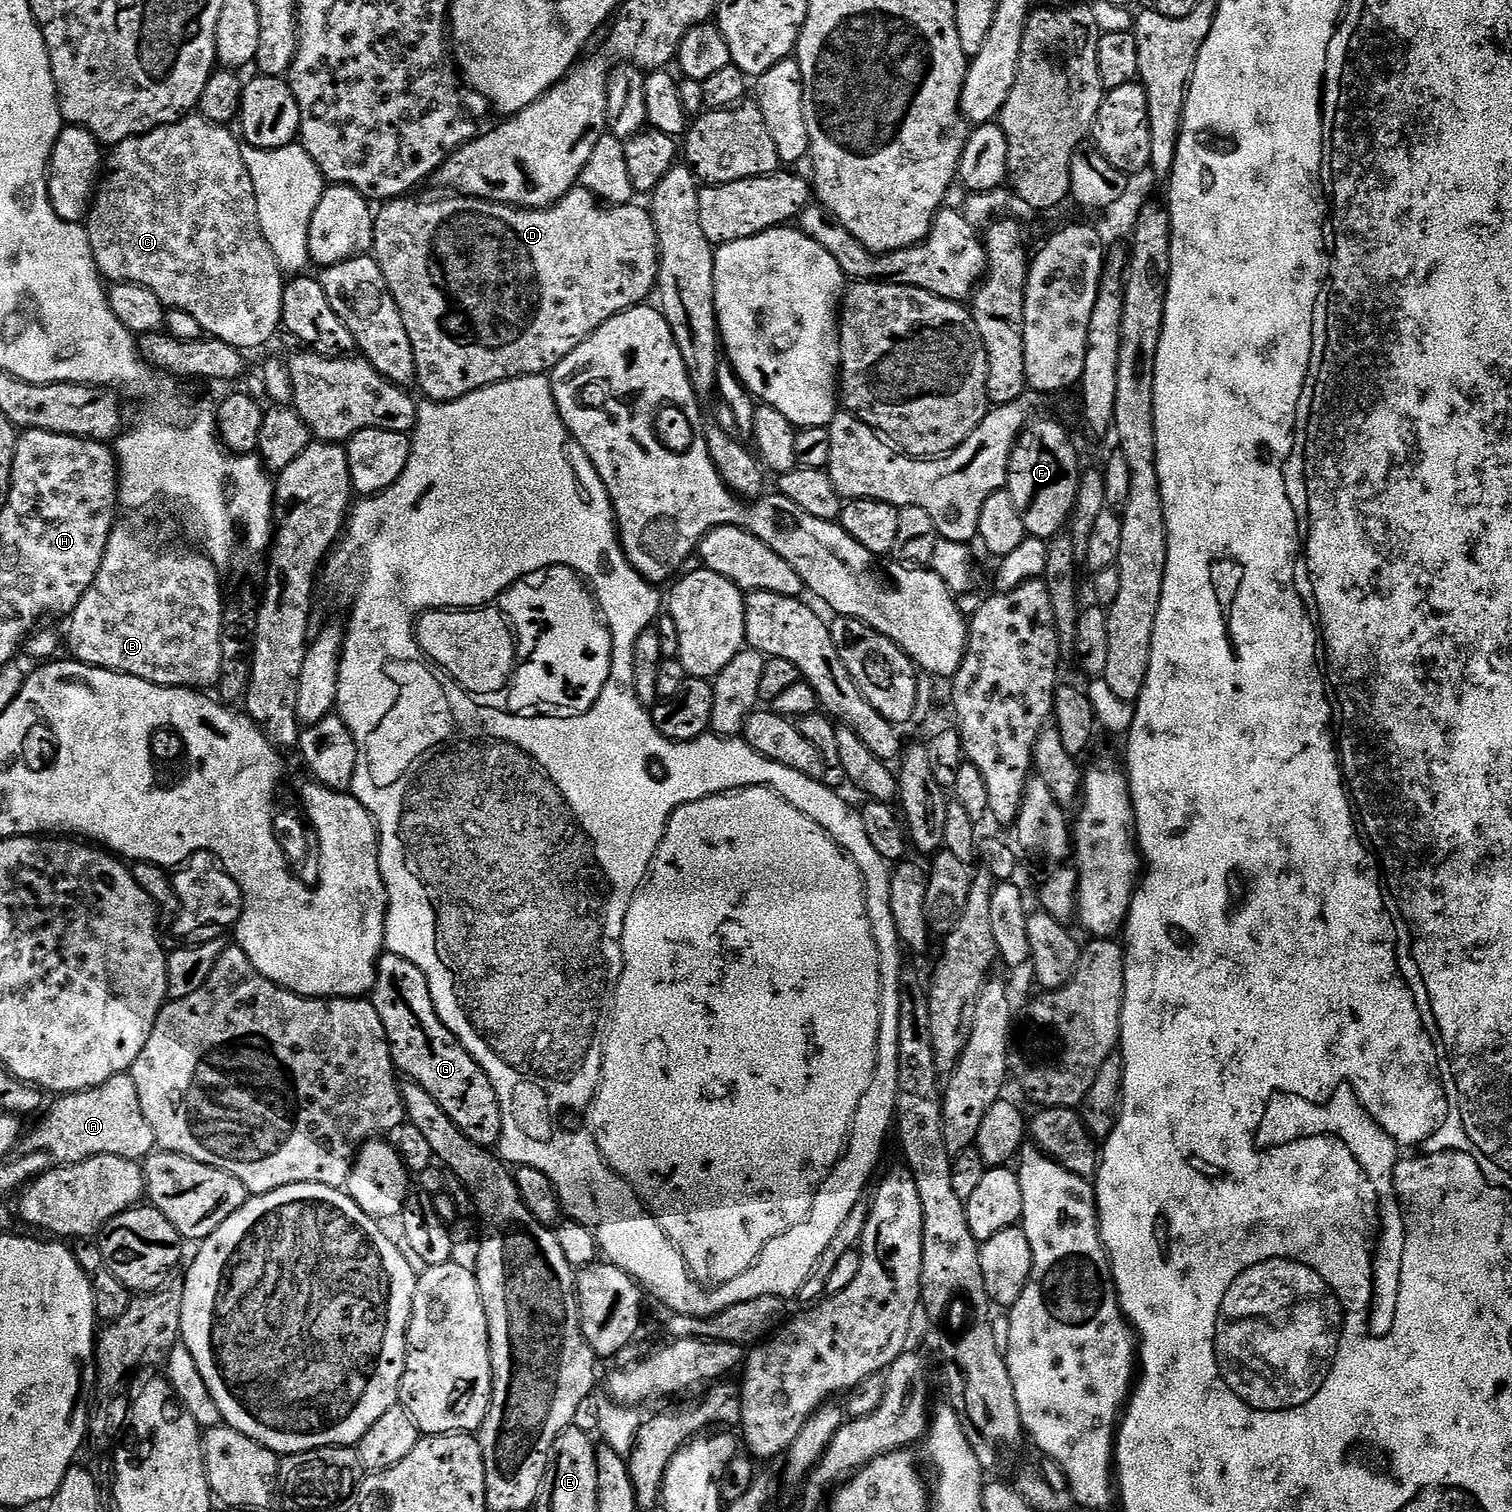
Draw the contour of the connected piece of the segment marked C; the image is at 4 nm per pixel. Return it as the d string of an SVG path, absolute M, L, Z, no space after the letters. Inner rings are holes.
M189 114L183 120L173 124L163 124L161 128L155 128L149 132L143 132L140 136L131 136L129 140L115 145L112 152L107 153L102 164L102 175L98 181L96 194L92 207L88 209L86 227L88 229L88 241L92 247L92 256L96 259L96 267L99 268L101 277L112 282L125 284L139 284L142 288L154 290L165 309L177 308L194 318L198 326L211 339L221 340L230 346L241 350L248 348L260 348L272 335L281 331L280 315L282 314L282 294L286 283L282 275L280 264L274 258L274 250L266 242L266 238L260 229L258 222L258 206L254 194L254 182L246 170L246 162L240 153L242 144L228 133L229 129L223 124L211 124L209 120L203 120L199 114Z

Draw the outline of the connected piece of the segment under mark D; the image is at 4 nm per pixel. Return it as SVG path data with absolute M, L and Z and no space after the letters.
M581 186L572 189L568 195L559 200L557 204L551 204L548 208L511 208L508 204L495 204L489 200L476 200L472 196L462 196L459 194L448 194L445 200L412 200L413 198L397 198L389 200L383 205L384 208L375 213L374 231L370 241L371 255L376 258L376 265L382 270L384 281L388 287L388 293L392 296L400 314L402 322L406 328L406 334L410 340L410 346L414 352L414 362L416 363L416 379L415 383L420 384L420 388L425 392L427 399L432 402L443 402L445 400L457 400L466 394L470 394L479 388L485 388L491 384L500 384L504 380L516 380L520 376L542 376L551 373L558 362L562 362L562 358L566 358L566 354L570 354L570 350L574 350L581 342L584 341L594 330L598 330L598 326L602 326L610 318L614 318L620 312L625 312L627 308L634 308L645 303L644 300L649 295L653 295L656 286L656 262L658 253L656 251L656 231L652 222L652 213L647 207L639 208L636 202L628 204L614 204L611 206L602 206L601 201L591 192Z

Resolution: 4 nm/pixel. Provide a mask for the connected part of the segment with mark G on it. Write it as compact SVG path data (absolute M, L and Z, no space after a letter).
M385 951L376 962L376 976L372 981L370 999L384 1027L384 1039L392 1051L392 1063L405 1072L411 1083L417 1084L456 1123L458 1130L470 1138L479 1148L491 1149L500 1139L500 1103L490 1078L480 1068L480 1063L460 1045L460 1041L440 1021L432 999L428 994L428 983L418 966L398 954Z

